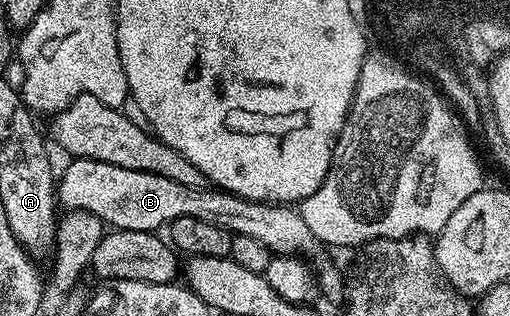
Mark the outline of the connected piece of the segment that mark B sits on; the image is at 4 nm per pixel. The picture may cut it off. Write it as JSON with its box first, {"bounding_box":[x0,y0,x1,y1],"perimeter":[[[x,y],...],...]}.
{"bounding_box":[58,158,318,257],"perimeter":[[[73,158],[69,163],[72,164],[65,169],[64,176],[61,174],[58,179],[59,206],[96,214],[105,225],[117,231],[134,229],[156,233],[178,217],[198,217],[198,221],[210,221],[210,225],[218,225],[223,231],[255,237],[270,248],[273,256],[308,257],[318,247],[314,233],[310,233],[310,225],[306,225],[299,210],[291,206],[256,203],[253,199],[243,199],[241,195],[219,189],[178,185],[178,181],[154,173],[122,169],[93,159]]]}

